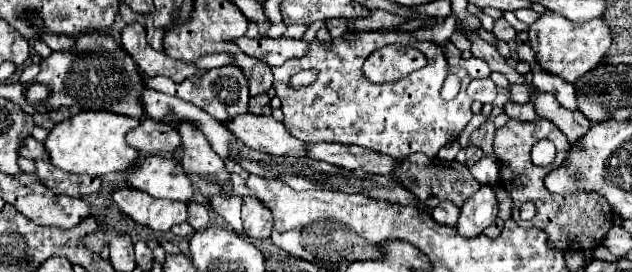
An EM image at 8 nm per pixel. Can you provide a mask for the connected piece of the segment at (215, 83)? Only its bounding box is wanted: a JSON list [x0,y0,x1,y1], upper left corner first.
[141,66,249,122]

